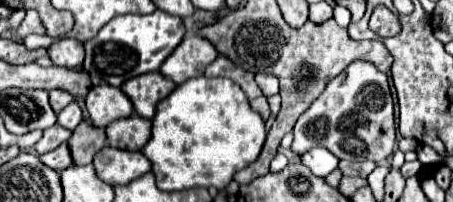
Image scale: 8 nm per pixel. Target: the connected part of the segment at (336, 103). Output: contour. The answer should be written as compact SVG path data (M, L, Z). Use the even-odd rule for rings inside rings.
M352 61L338 77L334 77L324 93L300 115L294 125L292 151L304 155L312 147L326 147L338 159L348 161L384 161L394 153L396 125L394 125L394 103L388 87L386 73L378 71L366 61ZM370 101L370 107L360 103Z

